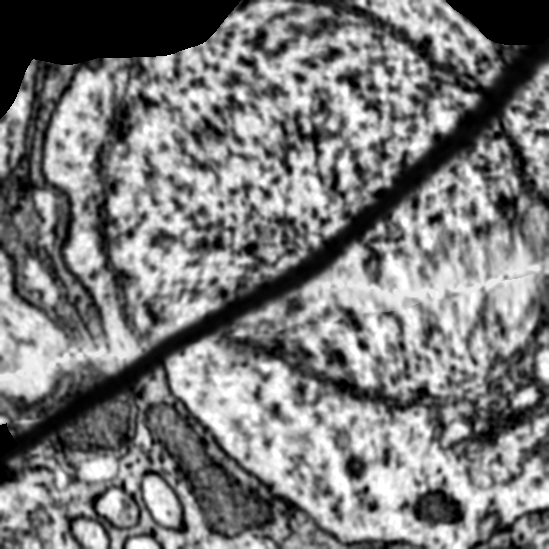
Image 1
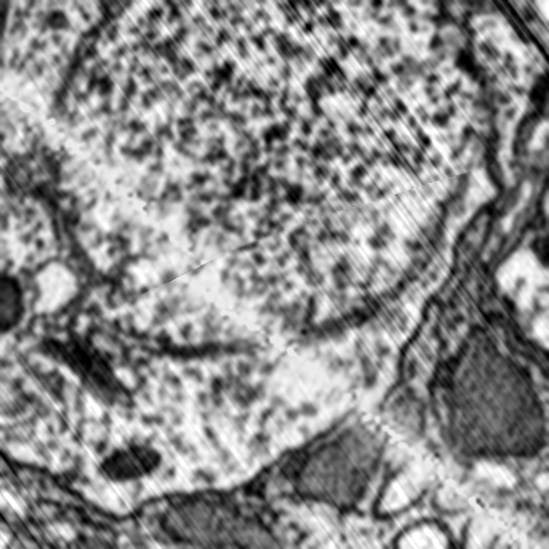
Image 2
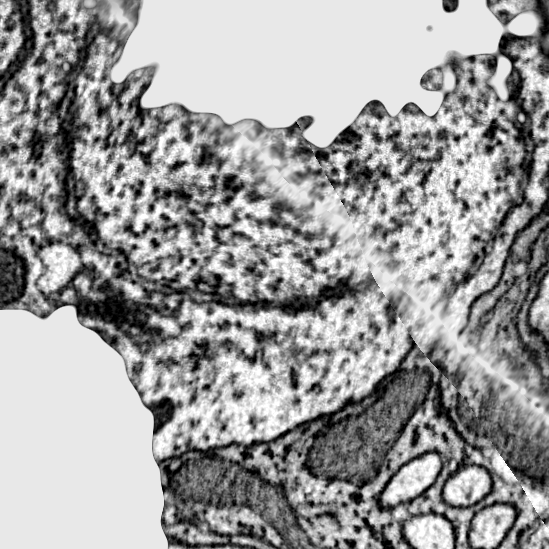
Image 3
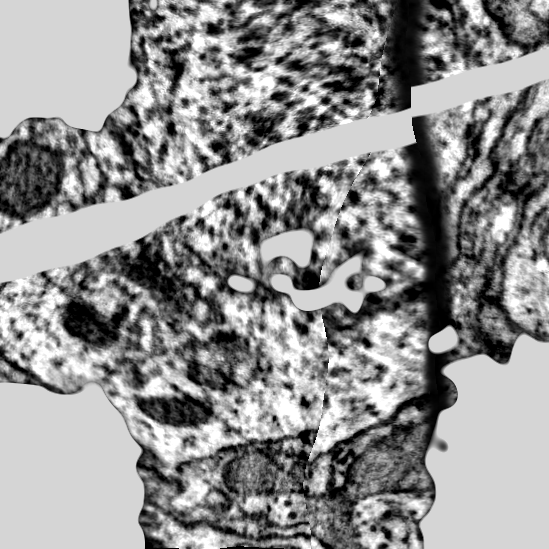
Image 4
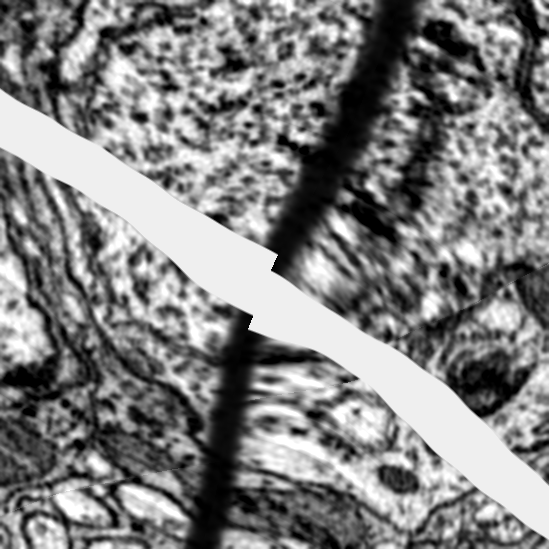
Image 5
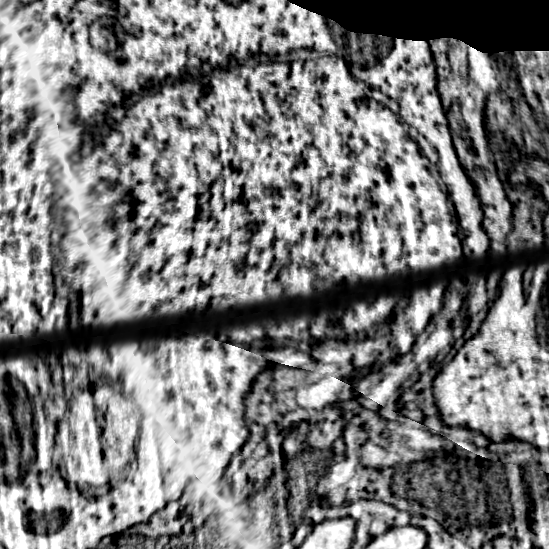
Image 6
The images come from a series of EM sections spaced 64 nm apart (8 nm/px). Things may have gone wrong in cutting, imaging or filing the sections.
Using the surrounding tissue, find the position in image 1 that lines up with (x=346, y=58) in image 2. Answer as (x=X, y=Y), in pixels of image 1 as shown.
(x=251, y=125)

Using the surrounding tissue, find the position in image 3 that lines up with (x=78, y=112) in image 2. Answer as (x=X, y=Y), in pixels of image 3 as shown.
(x=96, y=61)

